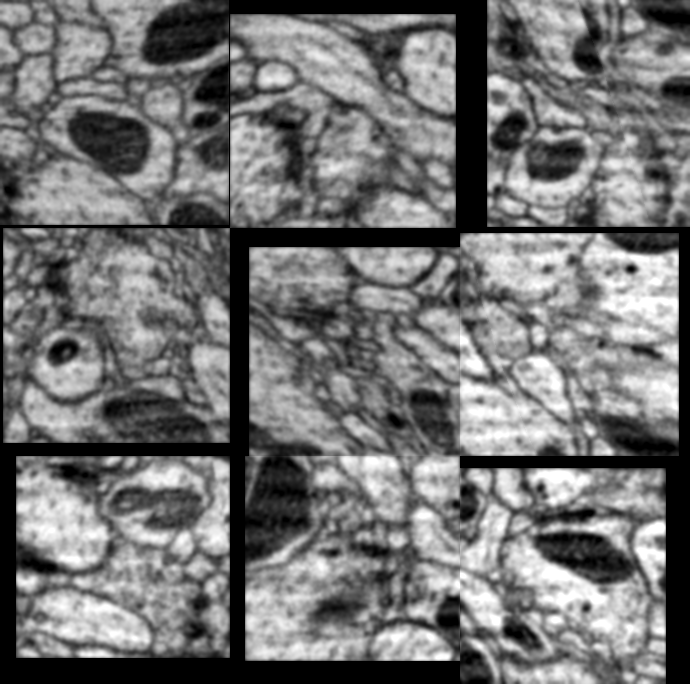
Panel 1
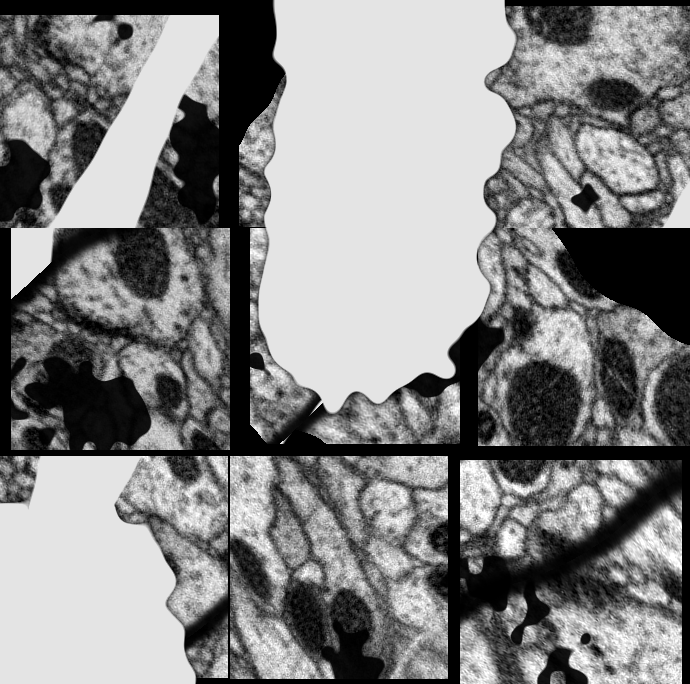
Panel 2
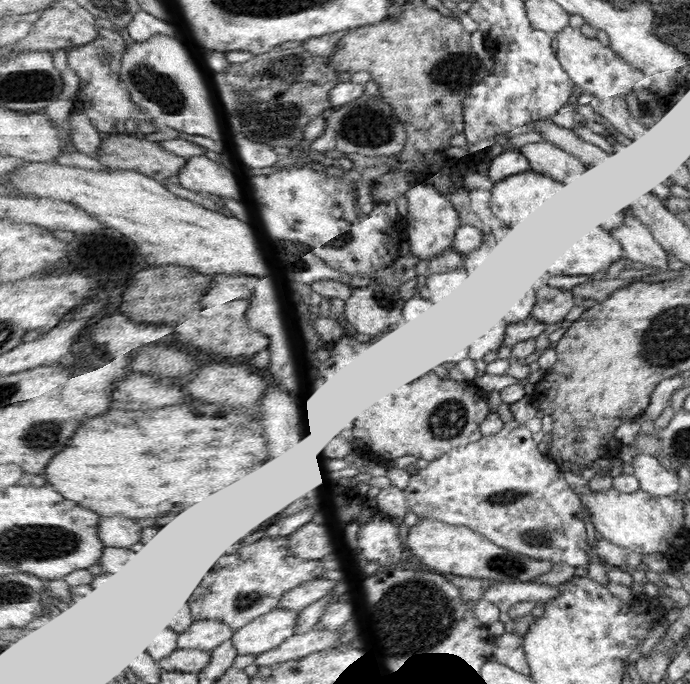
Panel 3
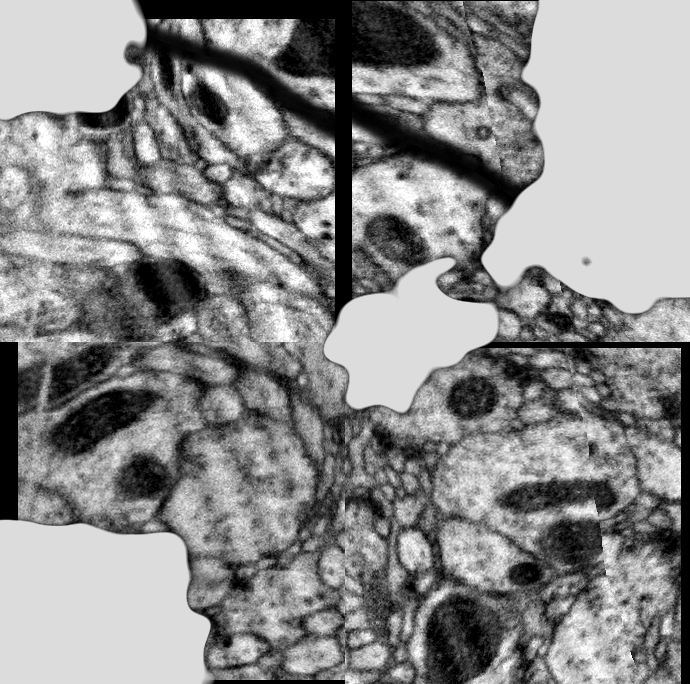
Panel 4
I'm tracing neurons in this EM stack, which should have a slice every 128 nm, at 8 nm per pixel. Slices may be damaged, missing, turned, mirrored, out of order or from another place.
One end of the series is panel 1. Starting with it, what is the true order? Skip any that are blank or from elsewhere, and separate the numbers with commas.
1, 2, 4, 3

